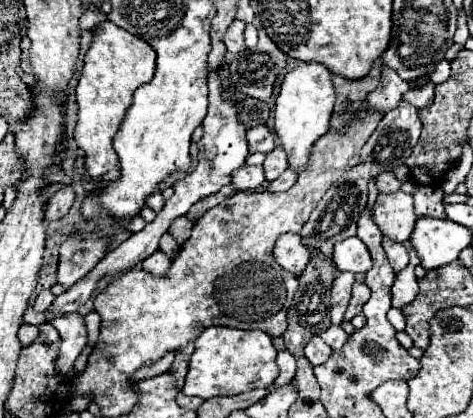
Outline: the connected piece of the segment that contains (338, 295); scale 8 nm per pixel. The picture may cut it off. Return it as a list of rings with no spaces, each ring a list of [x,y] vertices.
[[[337,273],[333,287],[331,287],[331,323],[341,325],[343,313],[347,309],[347,303],[351,299],[351,287],[355,283],[353,273]]]

